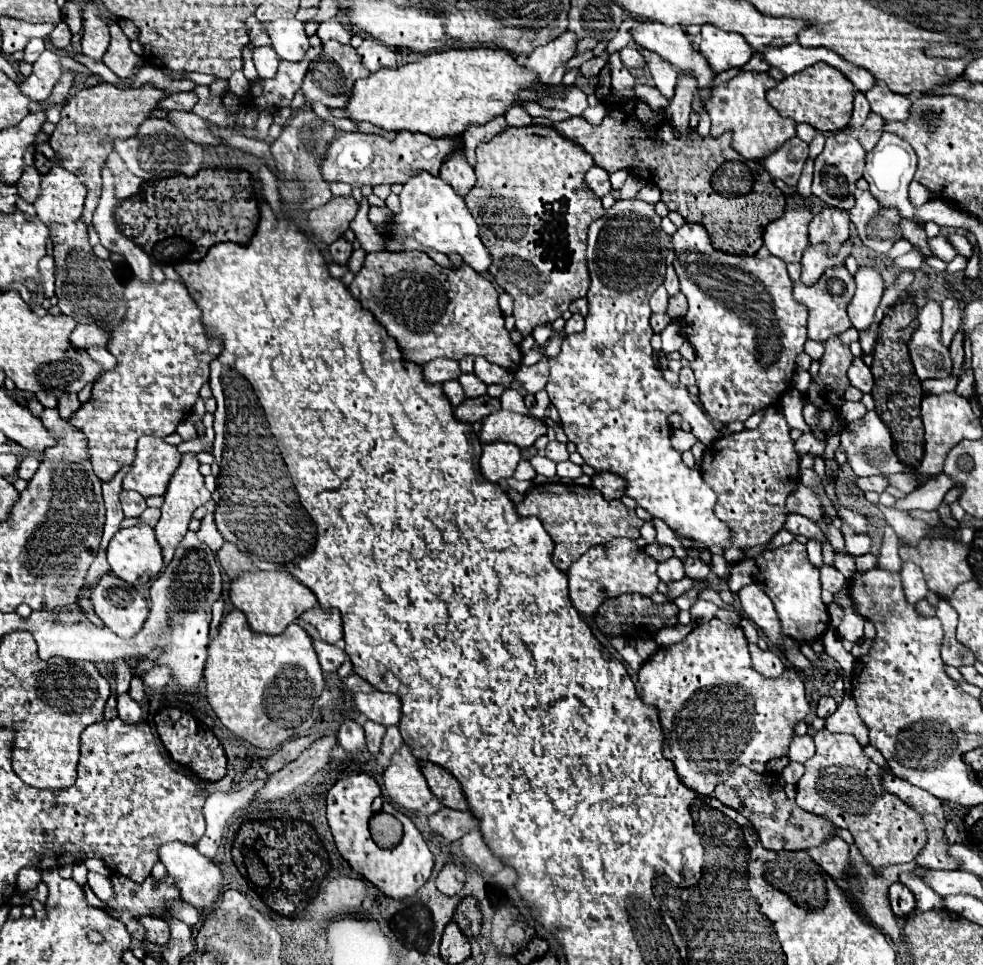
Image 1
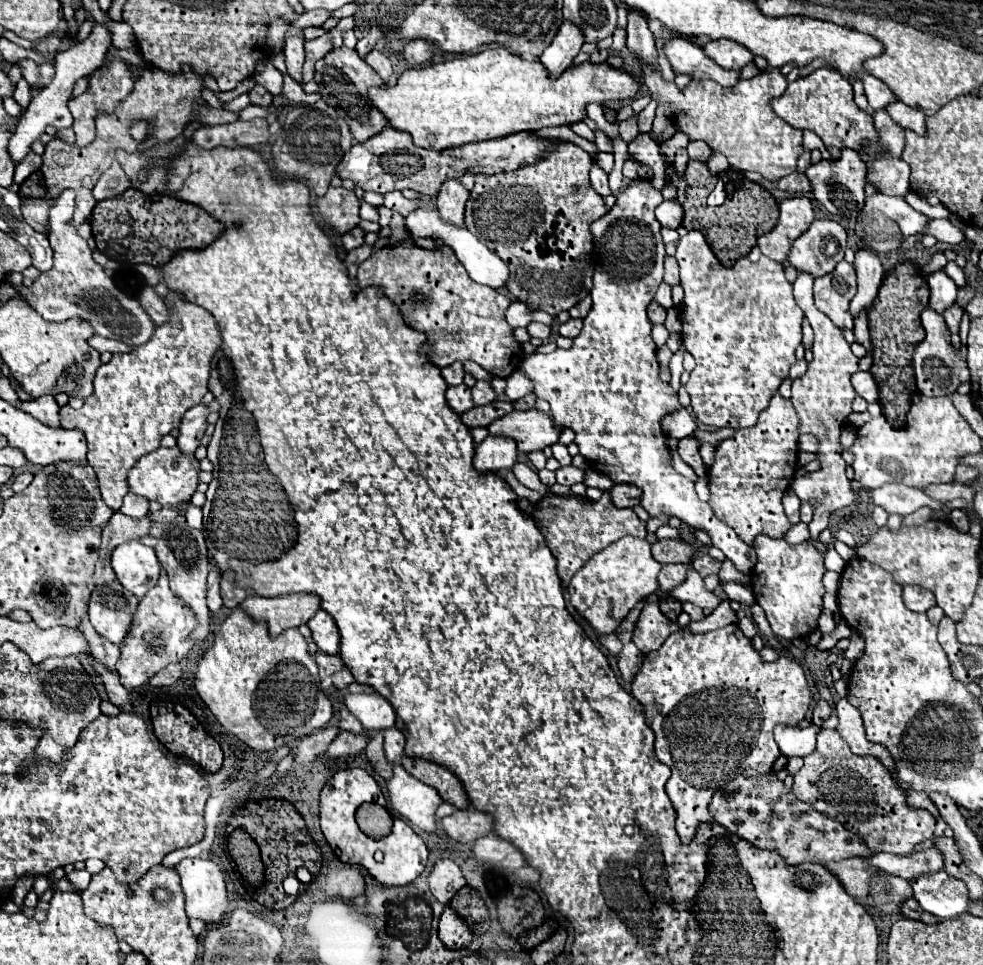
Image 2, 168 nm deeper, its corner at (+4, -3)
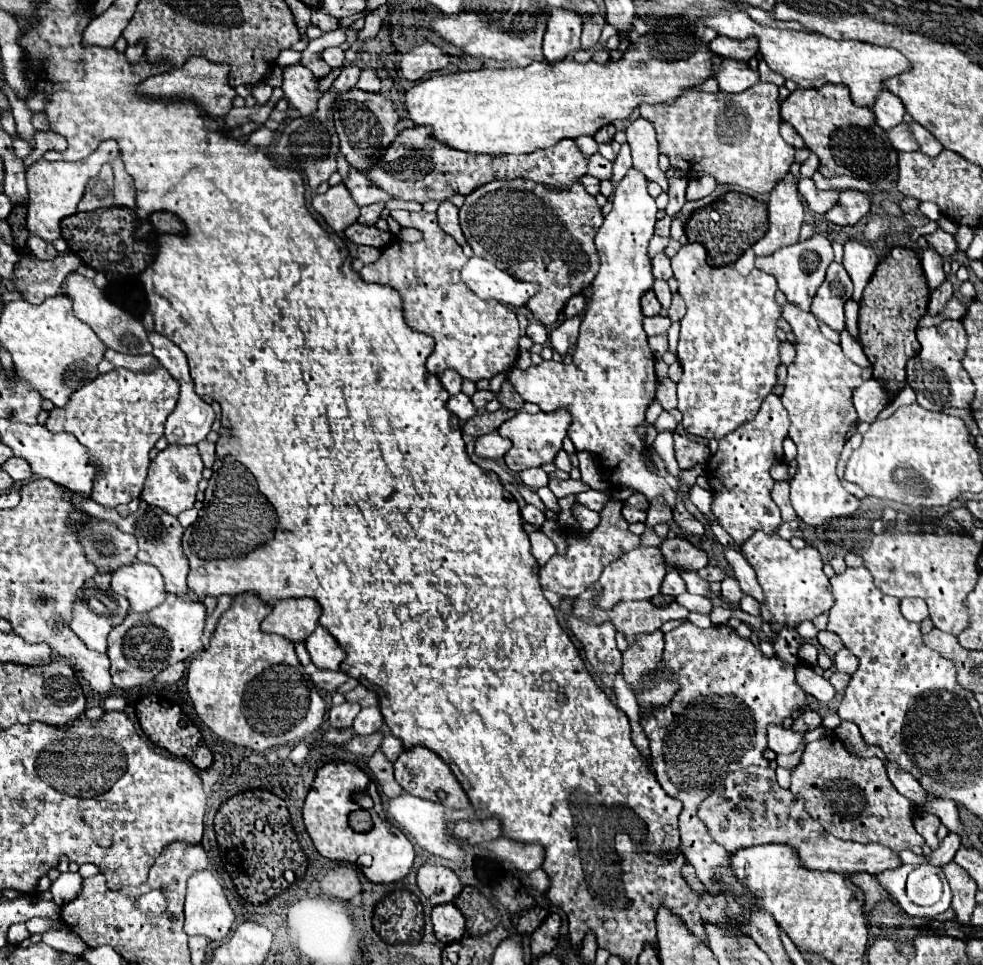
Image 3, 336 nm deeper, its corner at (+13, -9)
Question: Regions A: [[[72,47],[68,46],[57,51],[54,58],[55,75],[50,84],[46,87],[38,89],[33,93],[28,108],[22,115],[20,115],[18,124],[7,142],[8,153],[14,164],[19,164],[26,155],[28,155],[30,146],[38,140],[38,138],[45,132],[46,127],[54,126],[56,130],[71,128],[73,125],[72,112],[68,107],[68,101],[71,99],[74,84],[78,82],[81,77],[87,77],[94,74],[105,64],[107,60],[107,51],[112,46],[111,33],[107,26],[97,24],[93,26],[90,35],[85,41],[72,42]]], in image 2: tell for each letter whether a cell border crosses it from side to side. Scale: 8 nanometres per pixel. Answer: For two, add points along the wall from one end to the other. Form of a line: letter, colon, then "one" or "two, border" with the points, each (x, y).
A: one

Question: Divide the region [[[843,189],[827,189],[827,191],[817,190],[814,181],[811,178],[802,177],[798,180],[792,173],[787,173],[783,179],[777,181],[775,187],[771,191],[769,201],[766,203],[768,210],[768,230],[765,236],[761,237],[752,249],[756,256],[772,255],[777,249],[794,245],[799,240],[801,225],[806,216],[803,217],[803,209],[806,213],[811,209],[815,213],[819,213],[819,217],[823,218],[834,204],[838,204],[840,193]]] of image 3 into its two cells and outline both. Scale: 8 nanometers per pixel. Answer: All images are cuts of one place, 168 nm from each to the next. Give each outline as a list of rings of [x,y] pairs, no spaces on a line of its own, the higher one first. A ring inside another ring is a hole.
[[[790,172],[777,181],[766,205],[768,230],[752,247],[756,256],[772,255],[781,247],[797,243],[801,225],[806,219],[803,217],[806,207],[799,194],[798,178]]]
[[[802,177],[798,180],[798,190],[800,196],[805,202],[807,211],[815,211],[819,213],[819,217],[823,218],[834,204],[838,204],[840,193],[843,189],[827,189],[827,191],[817,190],[814,181],[811,178]]]

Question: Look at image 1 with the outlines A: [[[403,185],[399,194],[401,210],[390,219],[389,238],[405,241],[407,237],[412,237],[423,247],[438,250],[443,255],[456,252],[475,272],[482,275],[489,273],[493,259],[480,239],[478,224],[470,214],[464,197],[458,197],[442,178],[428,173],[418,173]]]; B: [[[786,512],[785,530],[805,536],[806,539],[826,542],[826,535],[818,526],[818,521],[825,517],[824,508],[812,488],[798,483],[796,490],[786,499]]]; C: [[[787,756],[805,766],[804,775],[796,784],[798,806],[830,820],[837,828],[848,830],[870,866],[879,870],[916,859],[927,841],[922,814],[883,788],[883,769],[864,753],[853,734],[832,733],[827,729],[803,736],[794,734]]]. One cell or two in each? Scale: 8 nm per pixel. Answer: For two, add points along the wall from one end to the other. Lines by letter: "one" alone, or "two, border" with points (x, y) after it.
A: one
B: two, border (787, 515), (791, 511), (796, 511), (817, 523)
C: two, border (812, 732), (811, 738), (815, 750), (805, 763)

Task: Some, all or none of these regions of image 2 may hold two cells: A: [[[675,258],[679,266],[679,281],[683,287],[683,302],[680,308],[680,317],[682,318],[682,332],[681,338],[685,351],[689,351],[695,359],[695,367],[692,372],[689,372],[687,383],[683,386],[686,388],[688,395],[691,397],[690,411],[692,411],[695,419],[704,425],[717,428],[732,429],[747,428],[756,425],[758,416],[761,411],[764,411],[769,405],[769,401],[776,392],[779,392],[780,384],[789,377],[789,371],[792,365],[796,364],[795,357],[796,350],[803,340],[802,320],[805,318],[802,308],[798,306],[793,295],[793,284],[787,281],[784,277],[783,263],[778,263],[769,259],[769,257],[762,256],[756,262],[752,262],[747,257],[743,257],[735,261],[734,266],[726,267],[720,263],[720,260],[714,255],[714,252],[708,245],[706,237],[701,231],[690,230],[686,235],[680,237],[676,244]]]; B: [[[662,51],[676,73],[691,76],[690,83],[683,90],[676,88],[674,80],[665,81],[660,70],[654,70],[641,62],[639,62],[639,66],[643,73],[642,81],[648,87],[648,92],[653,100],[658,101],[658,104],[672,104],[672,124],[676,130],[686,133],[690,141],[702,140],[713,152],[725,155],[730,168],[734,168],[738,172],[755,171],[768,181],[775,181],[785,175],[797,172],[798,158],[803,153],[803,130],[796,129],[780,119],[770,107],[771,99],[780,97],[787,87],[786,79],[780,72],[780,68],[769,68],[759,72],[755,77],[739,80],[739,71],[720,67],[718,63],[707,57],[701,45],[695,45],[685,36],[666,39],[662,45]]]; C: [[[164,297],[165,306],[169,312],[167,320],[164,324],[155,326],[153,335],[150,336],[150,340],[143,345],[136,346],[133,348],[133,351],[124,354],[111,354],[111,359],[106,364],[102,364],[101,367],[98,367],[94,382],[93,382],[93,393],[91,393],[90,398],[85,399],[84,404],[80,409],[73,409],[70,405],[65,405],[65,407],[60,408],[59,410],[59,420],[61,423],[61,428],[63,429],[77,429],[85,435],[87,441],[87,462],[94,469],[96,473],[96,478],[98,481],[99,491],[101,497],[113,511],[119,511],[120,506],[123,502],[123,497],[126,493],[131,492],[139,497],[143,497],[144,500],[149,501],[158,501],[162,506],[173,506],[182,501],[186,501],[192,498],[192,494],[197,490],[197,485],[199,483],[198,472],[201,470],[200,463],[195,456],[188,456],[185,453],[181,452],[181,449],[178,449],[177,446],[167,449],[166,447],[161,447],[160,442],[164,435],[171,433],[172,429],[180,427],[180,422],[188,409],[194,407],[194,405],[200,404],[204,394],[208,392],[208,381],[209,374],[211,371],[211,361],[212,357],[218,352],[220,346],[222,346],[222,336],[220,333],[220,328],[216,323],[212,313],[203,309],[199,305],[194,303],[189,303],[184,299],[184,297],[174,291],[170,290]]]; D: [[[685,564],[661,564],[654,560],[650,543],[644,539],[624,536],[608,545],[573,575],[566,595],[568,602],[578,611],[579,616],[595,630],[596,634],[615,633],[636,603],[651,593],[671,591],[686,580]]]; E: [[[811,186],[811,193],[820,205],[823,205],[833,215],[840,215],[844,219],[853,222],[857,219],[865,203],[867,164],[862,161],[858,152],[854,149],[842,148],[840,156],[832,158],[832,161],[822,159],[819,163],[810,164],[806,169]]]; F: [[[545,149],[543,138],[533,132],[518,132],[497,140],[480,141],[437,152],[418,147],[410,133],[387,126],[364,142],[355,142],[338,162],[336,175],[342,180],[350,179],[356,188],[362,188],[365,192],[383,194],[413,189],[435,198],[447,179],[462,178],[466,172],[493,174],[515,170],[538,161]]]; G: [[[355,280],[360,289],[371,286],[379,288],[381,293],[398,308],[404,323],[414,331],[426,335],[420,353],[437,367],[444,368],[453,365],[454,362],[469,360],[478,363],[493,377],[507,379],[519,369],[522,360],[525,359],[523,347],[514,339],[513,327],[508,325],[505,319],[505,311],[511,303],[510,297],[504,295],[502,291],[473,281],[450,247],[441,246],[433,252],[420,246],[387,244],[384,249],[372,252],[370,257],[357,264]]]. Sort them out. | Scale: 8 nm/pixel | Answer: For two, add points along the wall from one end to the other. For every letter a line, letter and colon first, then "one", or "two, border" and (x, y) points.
A: one
B: two, border (738, 79), (730, 86), (723, 86), (710, 79), (691, 80)
C: two, border (159, 445), (156, 449), (141, 456), (129, 468), (126, 473), (126, 483), (129, 491)
D: two, border (662, 564), (657, 575), (658, 589), (660, 591)
E: one
F: one
G: one

